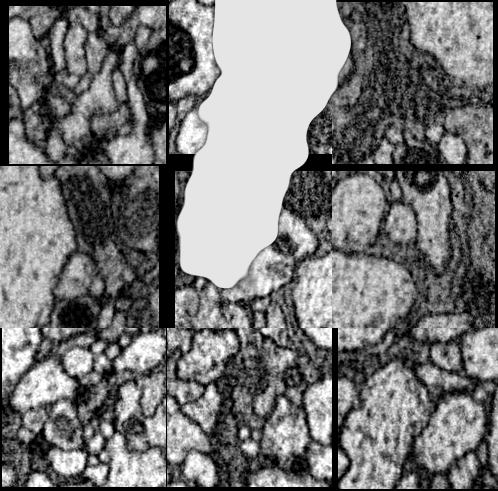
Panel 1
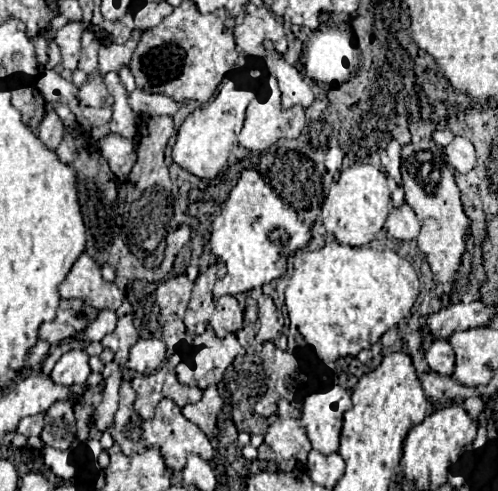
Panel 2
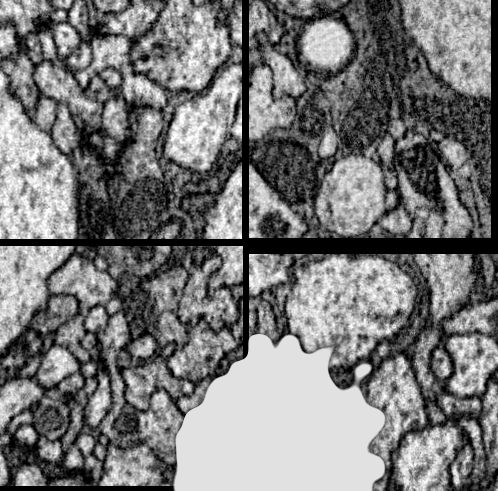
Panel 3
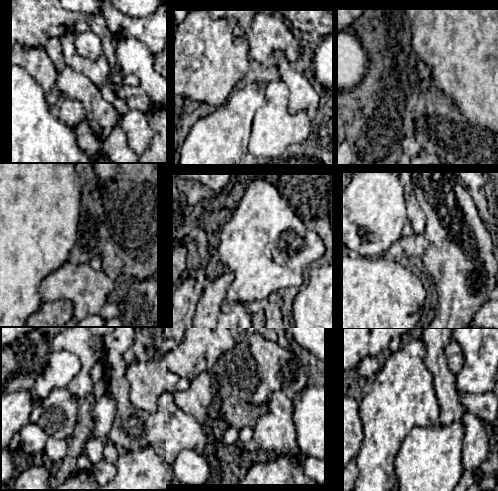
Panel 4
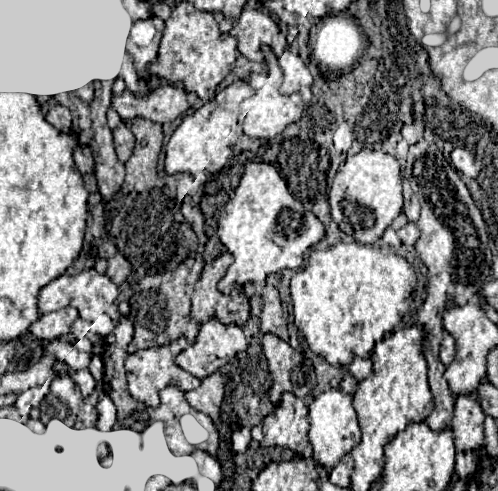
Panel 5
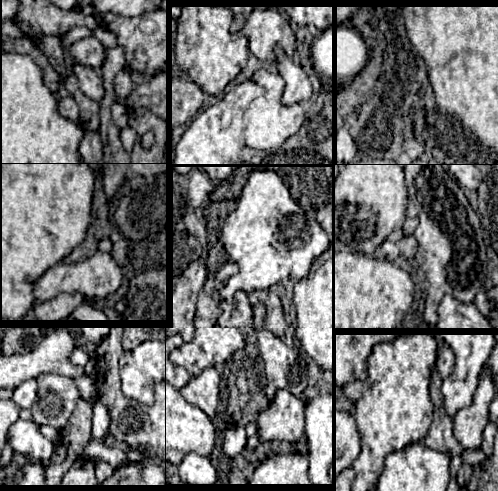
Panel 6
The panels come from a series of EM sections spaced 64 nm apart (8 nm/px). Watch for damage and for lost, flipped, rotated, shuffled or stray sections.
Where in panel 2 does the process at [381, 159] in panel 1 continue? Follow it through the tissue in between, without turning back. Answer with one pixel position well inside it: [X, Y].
[391, 158]

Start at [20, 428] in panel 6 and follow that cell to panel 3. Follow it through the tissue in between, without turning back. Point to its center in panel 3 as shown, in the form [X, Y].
[27, 436]

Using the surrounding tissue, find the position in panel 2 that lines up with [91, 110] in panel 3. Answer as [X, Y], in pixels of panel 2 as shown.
[98, 117]

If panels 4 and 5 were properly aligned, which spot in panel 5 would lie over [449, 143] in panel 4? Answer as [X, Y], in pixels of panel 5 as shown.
[447, 128]

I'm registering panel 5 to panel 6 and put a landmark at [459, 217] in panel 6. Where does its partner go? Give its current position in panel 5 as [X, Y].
[460, 210]

